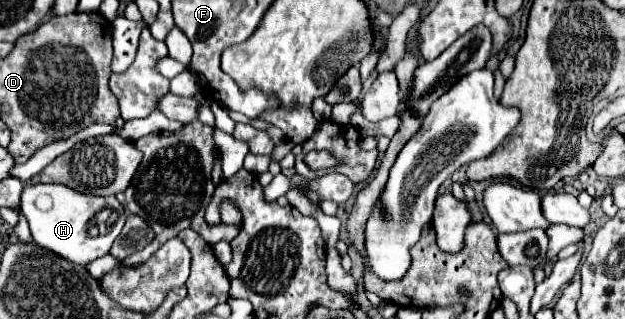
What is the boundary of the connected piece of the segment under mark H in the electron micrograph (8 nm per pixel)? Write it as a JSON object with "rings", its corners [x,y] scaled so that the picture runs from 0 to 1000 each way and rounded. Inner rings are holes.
{"rings":[[[40,580],[34,611],[34,661],[43,680],[53,755],[62,774],[78,781],[98,799],[101,812],[126,831],[136,831],[162,799],[171,799],[178,762],[184,755],[184,743],[194,730],[200,705],[200,655],[194,636],[187,636],[184,618],[133,611],[104,580]],[[168,655],[178,661],[174,674],[168,674],[168,693],[165,693],[168,724],[158,718],[155,737],[149,737],[142,718],[142,699],[152,699],[155,712],[158,699],[152,680]]]}

